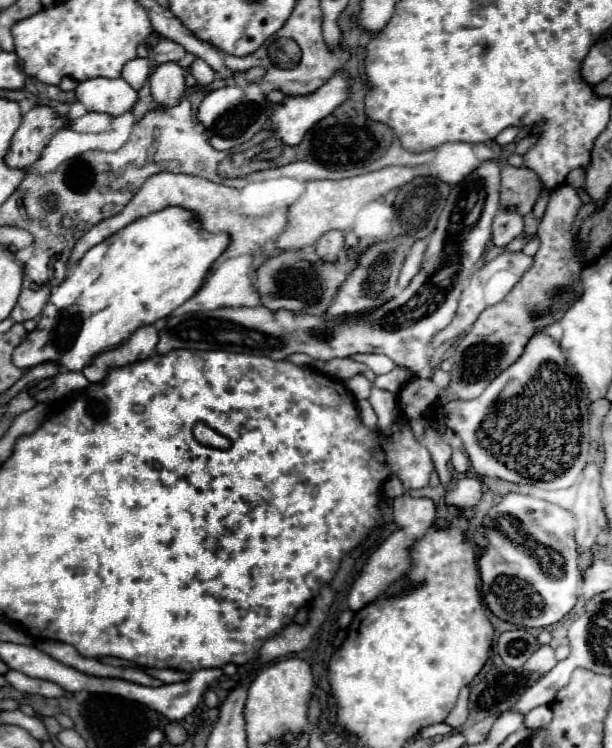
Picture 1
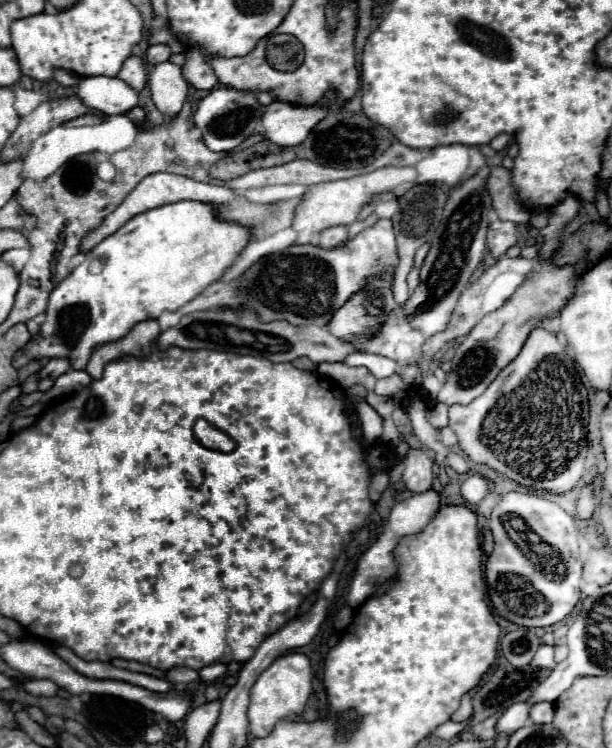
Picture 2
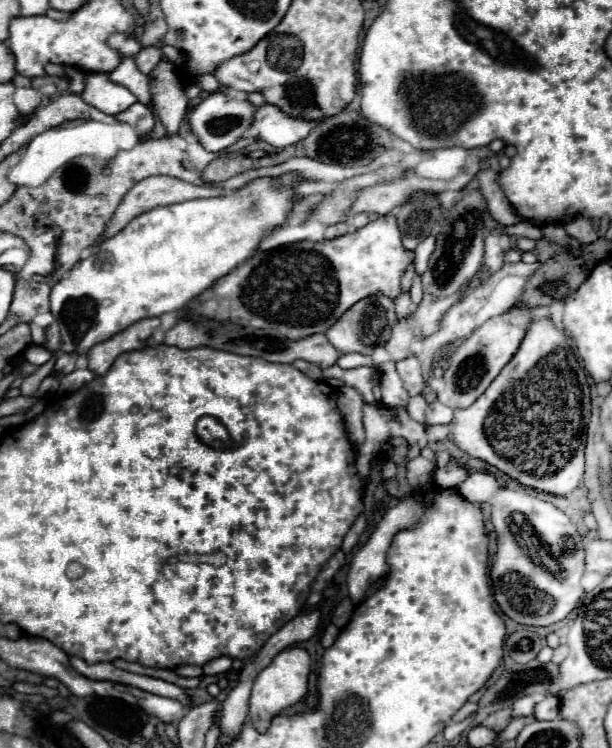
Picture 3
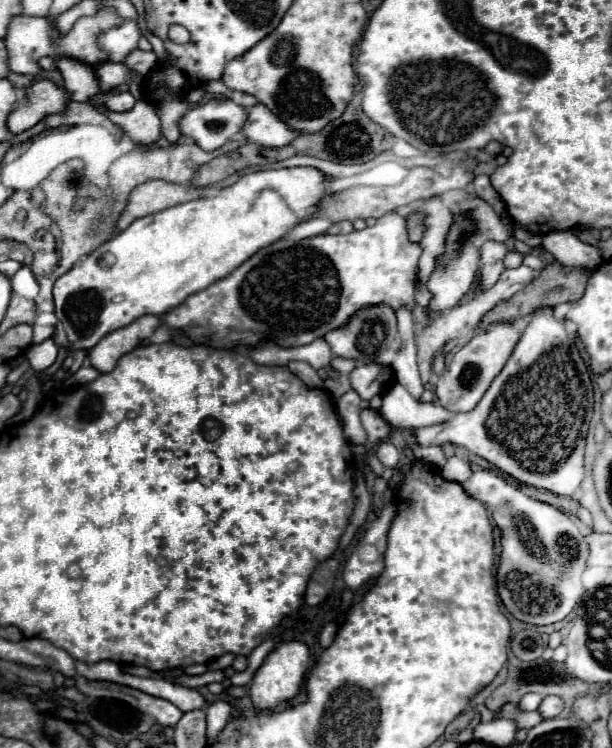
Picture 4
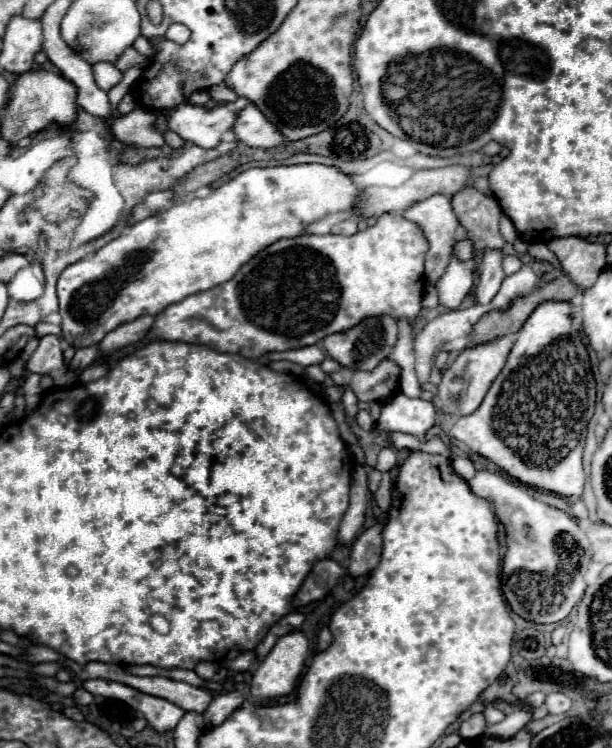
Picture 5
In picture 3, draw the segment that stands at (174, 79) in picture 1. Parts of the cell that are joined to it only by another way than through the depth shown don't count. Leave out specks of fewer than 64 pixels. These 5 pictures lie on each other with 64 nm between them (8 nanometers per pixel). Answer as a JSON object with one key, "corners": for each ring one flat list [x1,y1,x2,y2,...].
{"corners":[[162,60,150,74,150,90,154,112,164,124,166,134,178,134,180,124,188,114,188,98,184,84,176,80,176,66]]}

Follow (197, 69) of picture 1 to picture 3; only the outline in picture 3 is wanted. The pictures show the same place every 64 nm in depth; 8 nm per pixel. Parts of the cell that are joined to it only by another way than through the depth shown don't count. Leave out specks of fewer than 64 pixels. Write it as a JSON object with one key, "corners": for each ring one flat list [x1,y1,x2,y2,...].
{"corners":[[204,74,204,76,198,76,198,86,204,90,204,92,218,92,222,86,220,82,212,76,212,74]]}

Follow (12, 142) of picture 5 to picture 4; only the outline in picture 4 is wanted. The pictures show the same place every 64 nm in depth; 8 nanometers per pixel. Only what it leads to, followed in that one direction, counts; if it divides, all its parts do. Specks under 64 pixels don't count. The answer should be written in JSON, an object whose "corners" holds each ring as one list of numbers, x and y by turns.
{"corners":[[42,78,24,88,24,102,18,102,8,116,8,130,12,136,30,130,50,114,62,114,68,106,68,90,56,82]]}

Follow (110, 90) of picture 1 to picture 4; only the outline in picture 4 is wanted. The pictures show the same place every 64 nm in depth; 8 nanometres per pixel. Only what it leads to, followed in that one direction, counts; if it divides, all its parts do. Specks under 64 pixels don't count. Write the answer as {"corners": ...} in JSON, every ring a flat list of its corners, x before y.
{"corners":[[104,92,100,96,100,104,108,106,114,112,126,112,136,104,136,98,130,92,122,92,122,94,114,94,114,92]]}

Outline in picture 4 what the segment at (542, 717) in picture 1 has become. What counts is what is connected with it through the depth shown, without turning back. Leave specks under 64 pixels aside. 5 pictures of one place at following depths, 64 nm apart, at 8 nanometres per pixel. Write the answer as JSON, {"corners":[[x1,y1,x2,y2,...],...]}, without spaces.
{"corners":[[546,696,538,710,544,718,556,718,556,716,562,714,564,708,566,708,566,702,560,696]]}

